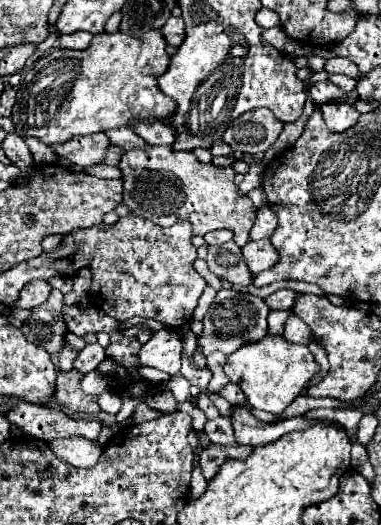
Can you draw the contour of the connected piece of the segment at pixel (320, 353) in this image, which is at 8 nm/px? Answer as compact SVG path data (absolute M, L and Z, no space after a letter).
M312 341L308 344L308 348L311 350L312 354L314 354L315 361L320 366L320 372L314 378L311 379L306 388L309 388L310 386L312 386L312 384L314 385L321 381L330 368L326 351L320 344L316 343L315 341Z

